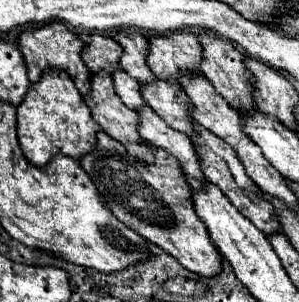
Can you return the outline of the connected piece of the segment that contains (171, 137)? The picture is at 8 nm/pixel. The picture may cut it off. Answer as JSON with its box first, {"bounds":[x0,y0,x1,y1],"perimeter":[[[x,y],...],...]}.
{"bounds":[138,106,208,188],"perimeter":[[[150,106],[140,108],[138,114],[140,114],[140,128],[138,128],[140,136],[146,138],[146,142],[150,142],[152,146],[162,148],[174,158],[178,158],[192,188],[204,188],[208,180],[202,174],[202,166],[194,142],[186,134],[170,128],[158,114],[154,114]]]}

